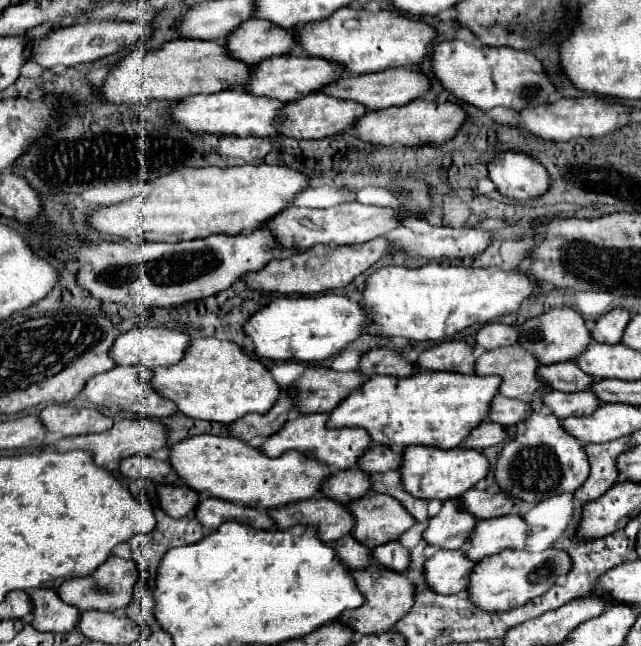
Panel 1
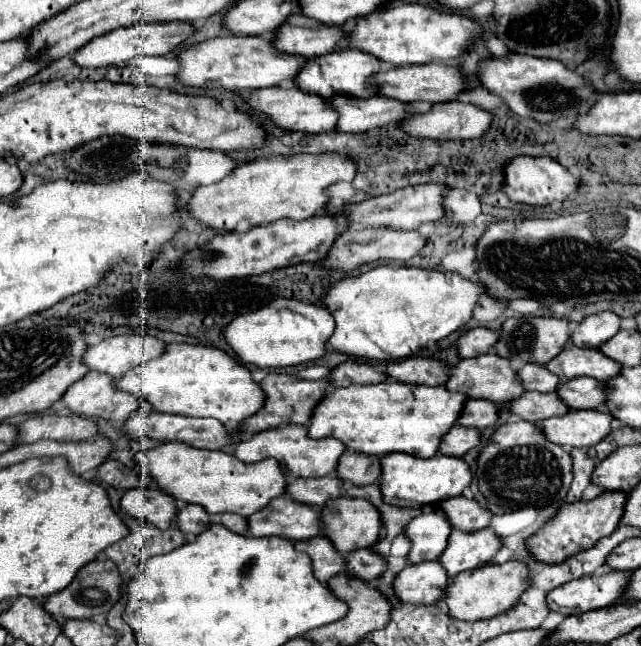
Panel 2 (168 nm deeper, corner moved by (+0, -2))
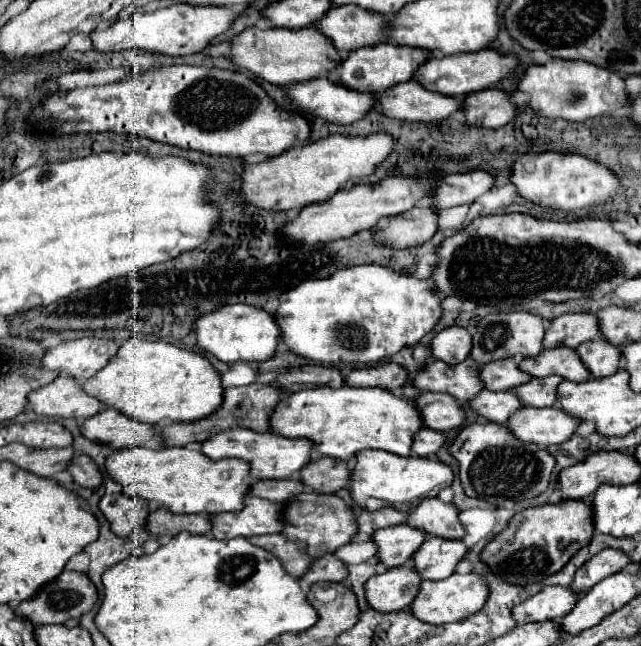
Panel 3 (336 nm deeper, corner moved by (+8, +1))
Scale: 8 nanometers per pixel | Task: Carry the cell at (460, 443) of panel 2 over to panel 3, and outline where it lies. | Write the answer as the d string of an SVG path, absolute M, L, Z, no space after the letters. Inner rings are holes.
M421 428L417 432L417 436L413 436L413 446L411 452L421 456L421 458L433 458L435 452L443 446L445 436L441 432L429 430L429 428Z

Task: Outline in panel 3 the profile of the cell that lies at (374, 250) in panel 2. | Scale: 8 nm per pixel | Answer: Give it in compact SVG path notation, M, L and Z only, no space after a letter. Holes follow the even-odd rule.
M415 206L401 216L391 218L389 226L377 232L377 238L393 248L409 248L427 242L437 230L439 212L433 212L429 206Z

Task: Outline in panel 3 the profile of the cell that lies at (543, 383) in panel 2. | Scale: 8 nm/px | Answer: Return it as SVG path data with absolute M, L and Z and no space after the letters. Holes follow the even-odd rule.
M503 358L503 360L493 360L489 364L483 364L479 368L479 378L481 378L483 386L491 392L511 390L511 388L531 380L529 374L519 370L519 366L513 358Z

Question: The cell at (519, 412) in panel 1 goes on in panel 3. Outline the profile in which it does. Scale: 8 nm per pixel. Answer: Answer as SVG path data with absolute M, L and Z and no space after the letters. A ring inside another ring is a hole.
M425 392L419 394L413 402L419 408L417 412L421 412L425 428L447 432L453 428L461 428L465 422L465 410L447 394Z

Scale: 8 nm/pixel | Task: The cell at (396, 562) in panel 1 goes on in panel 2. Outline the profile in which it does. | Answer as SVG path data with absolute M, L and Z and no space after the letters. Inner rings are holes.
M357 549L347 555L347 573L365 581L377 581L385 573L387 561L373 549Z

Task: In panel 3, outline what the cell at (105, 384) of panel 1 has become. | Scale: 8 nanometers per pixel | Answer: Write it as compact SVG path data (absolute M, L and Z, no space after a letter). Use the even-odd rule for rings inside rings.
M59 374L53 382L29 392L29 408L49 418L91 418L101 412L101 402L87 396L79 382Z

